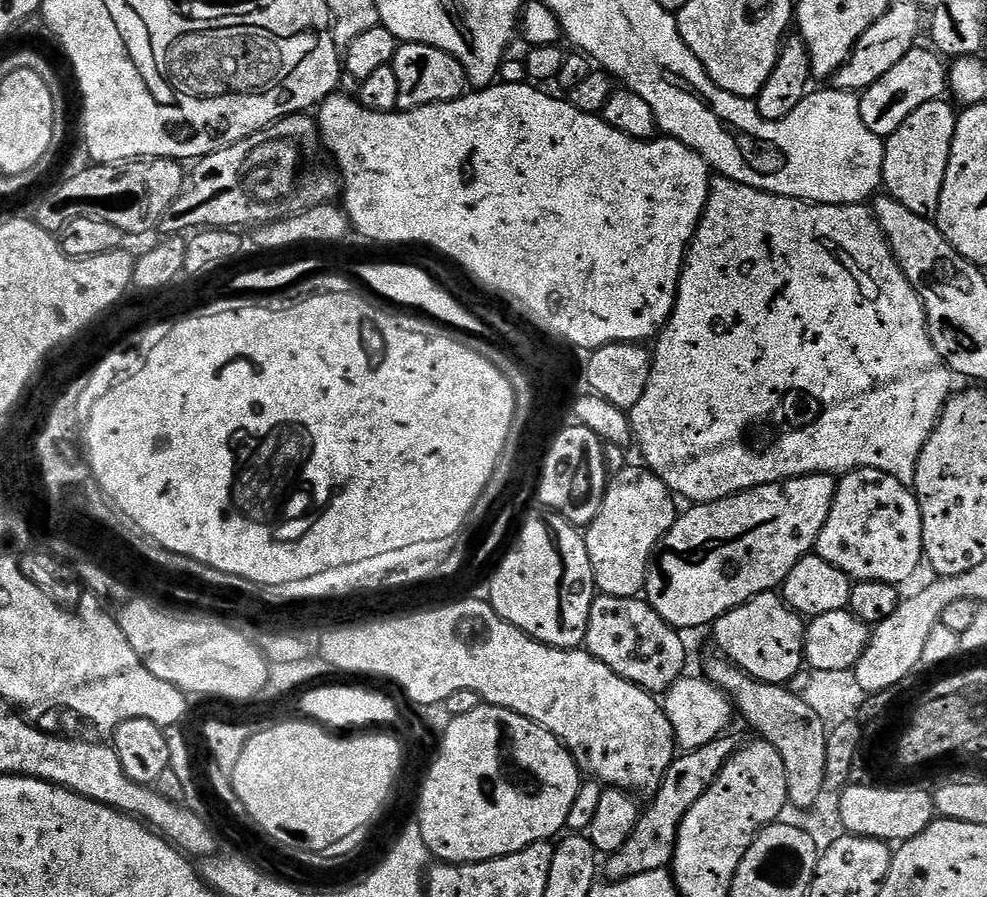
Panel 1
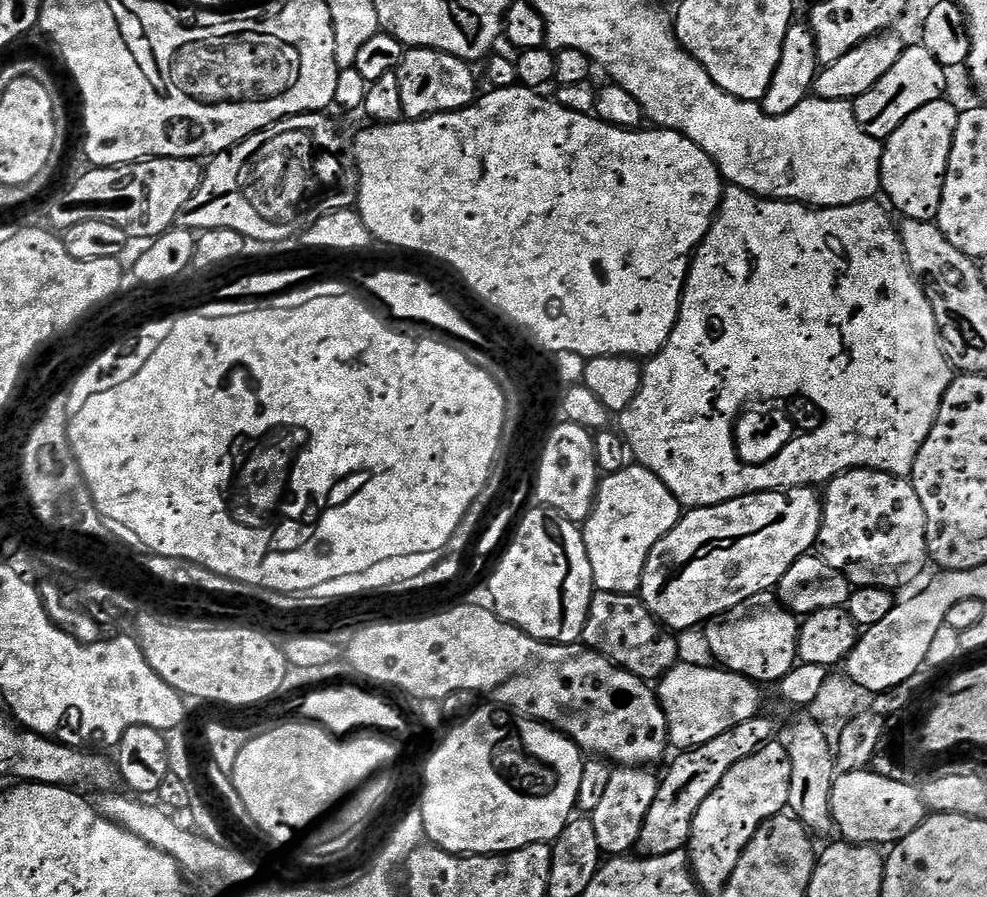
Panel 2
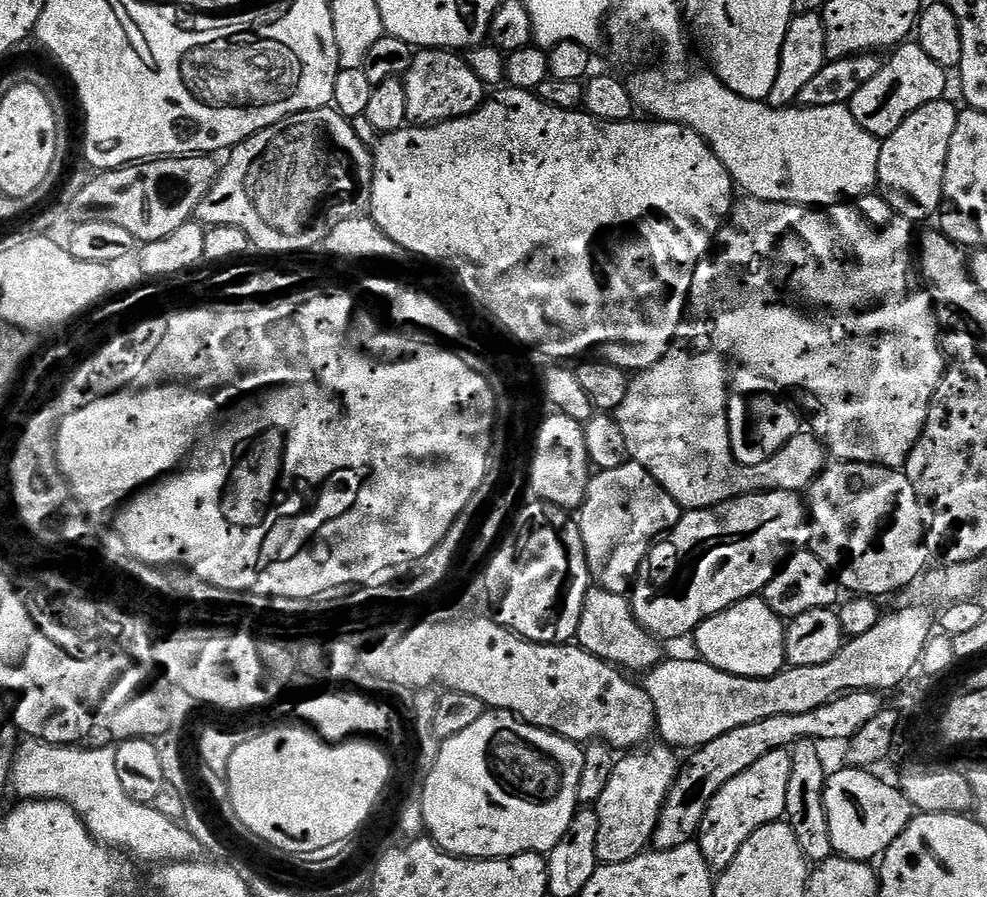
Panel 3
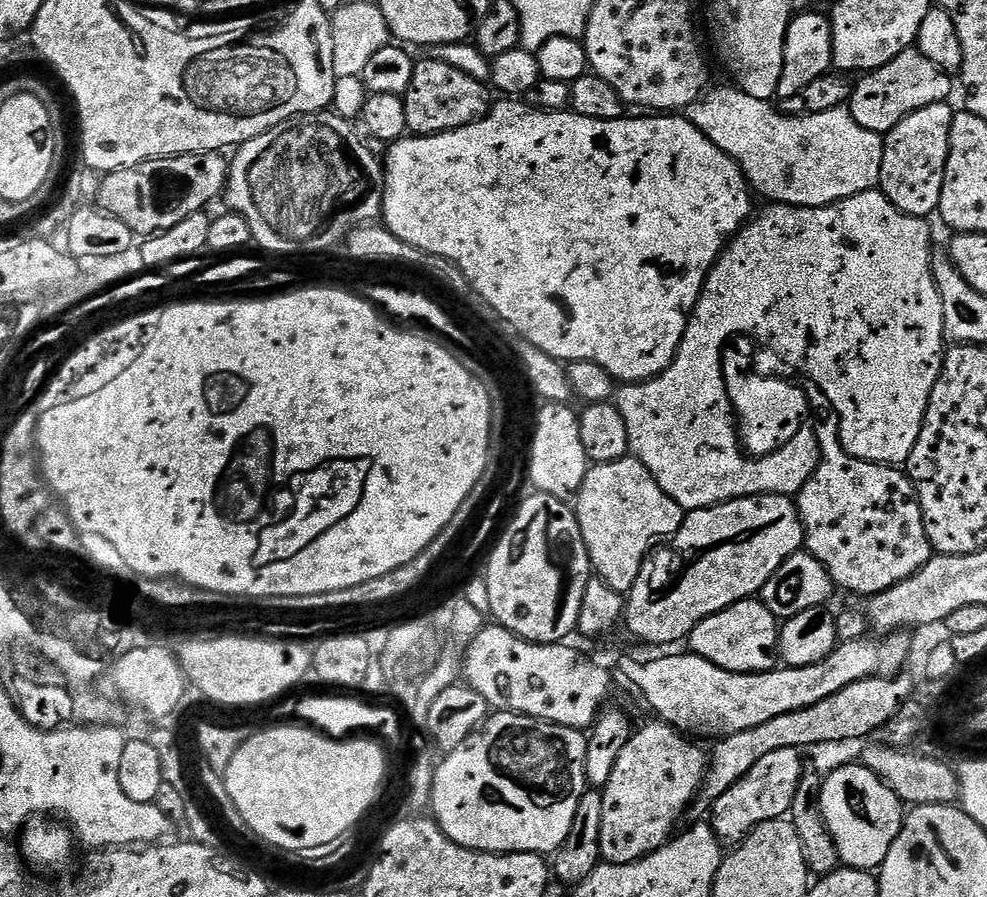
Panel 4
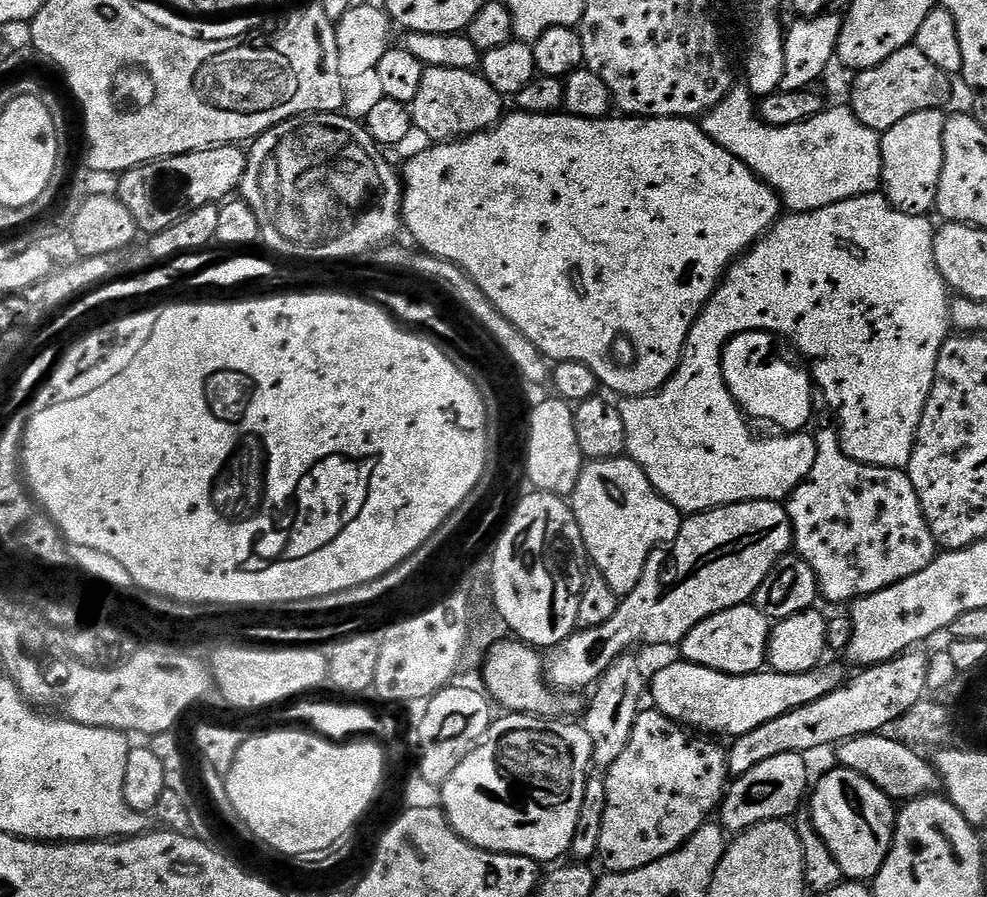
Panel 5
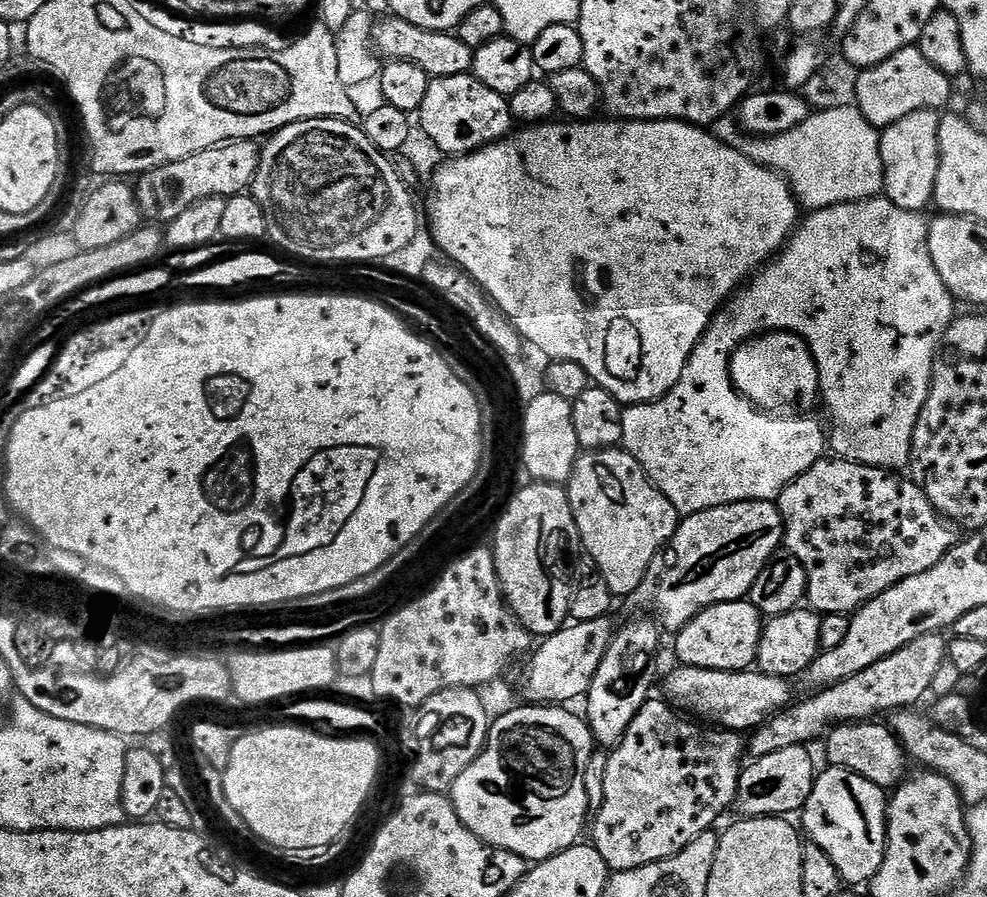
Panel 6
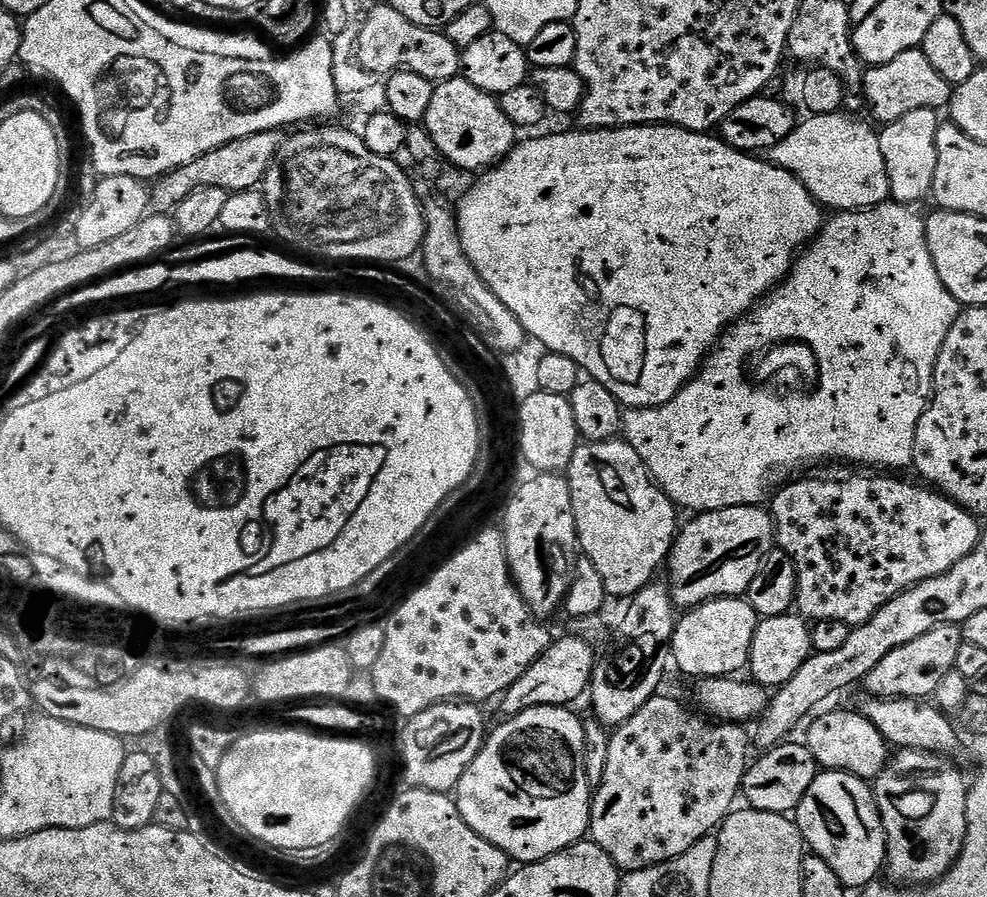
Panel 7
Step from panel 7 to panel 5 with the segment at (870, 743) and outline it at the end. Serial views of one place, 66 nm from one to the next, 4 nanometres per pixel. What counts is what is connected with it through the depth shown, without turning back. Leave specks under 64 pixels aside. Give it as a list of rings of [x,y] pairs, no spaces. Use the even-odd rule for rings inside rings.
[[[873,734],[844,741],[836,748],[837,765],[862,774],[894,802],[907,802],[919,796],[939,793],[942,788],[940,775],[929,757],[919,756],[915,747],[901,744],[899,739],[889,736]]]

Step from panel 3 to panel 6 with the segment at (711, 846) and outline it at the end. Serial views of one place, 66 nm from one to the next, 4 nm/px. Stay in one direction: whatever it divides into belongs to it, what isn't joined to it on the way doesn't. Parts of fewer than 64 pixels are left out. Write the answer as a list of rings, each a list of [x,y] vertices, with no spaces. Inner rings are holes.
[[[790,746],[789,749],[778,750],[760,759],[753,759],[752,765],[745,767],[740,774],[740,785],[736,791],[735,807],[740,808],[739,815],[791,817],[791,812],[799,813],[804,803],[814,790],[814,782],[818,773],[810,762],[807,747]]]

